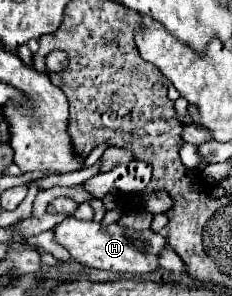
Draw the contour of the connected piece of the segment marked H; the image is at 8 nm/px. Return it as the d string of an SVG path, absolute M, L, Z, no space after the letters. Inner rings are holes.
M67 217L61 225L55 227L55 241L61 243L71 253L71 257L85 267L109 269L109 271L133 273L133 275L145 275L157 271L159 255L167 247L167 239L151 229L135 231L121 227L119 223L111 223L109 227L105 227L97 221L79 221L75 217ZM135 235L137 235L137 243L135 243Z

